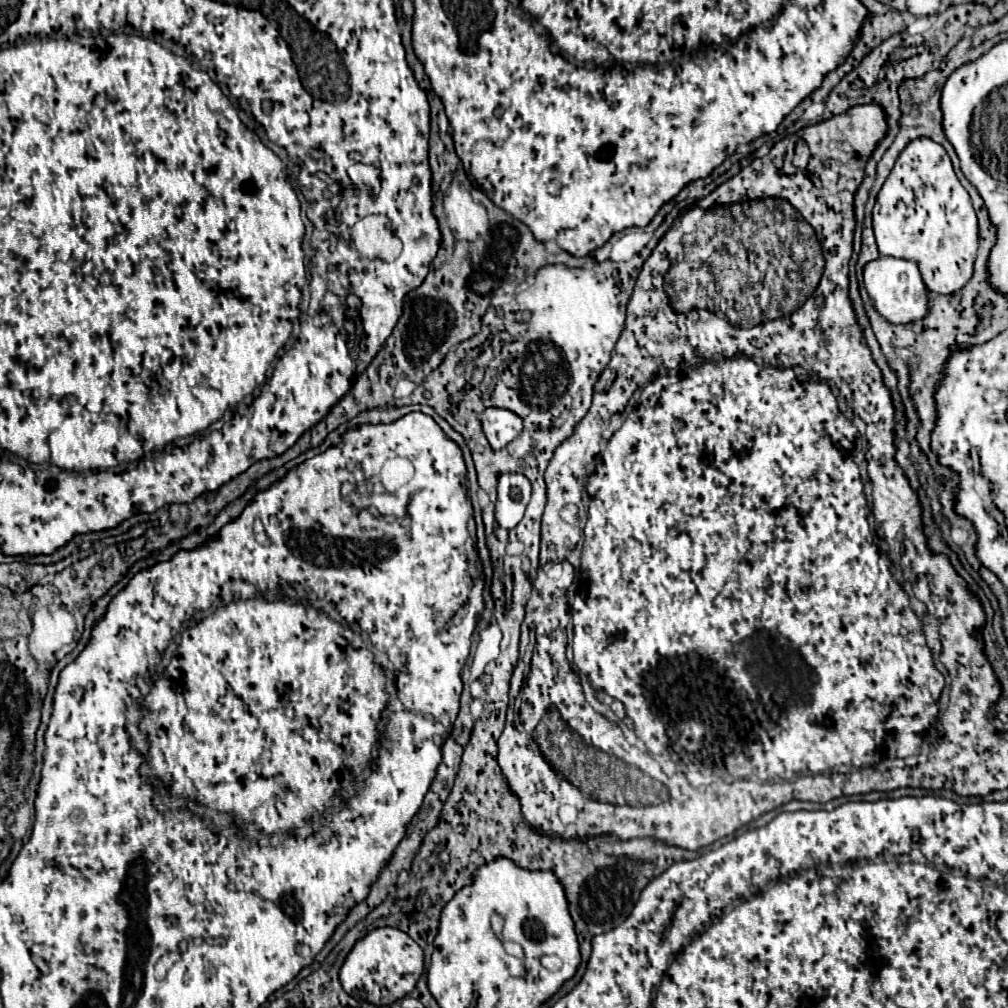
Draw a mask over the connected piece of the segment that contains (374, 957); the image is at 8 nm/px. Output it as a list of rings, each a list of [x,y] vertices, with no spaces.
[[[376,928],[356,942],[340,968],[340,982],[344,990],[356,1000],[368,1000],[376,1006],[392,1004],[410,994],[422,976],[424,954],[420,946],[402,930]]]

